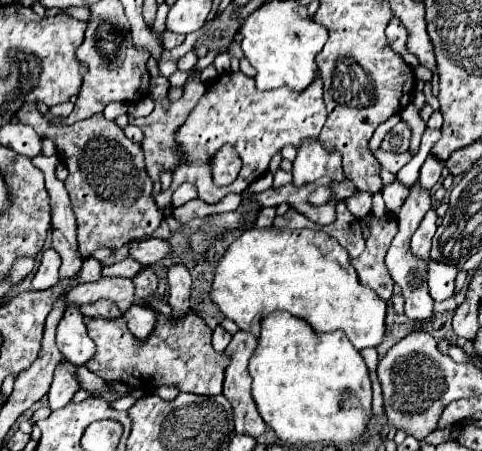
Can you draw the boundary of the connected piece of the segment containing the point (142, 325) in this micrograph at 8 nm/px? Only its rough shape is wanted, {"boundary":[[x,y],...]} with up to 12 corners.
{"boundary":[[132,305],[124,319],[138,343],[154,331],[156,311]]}

